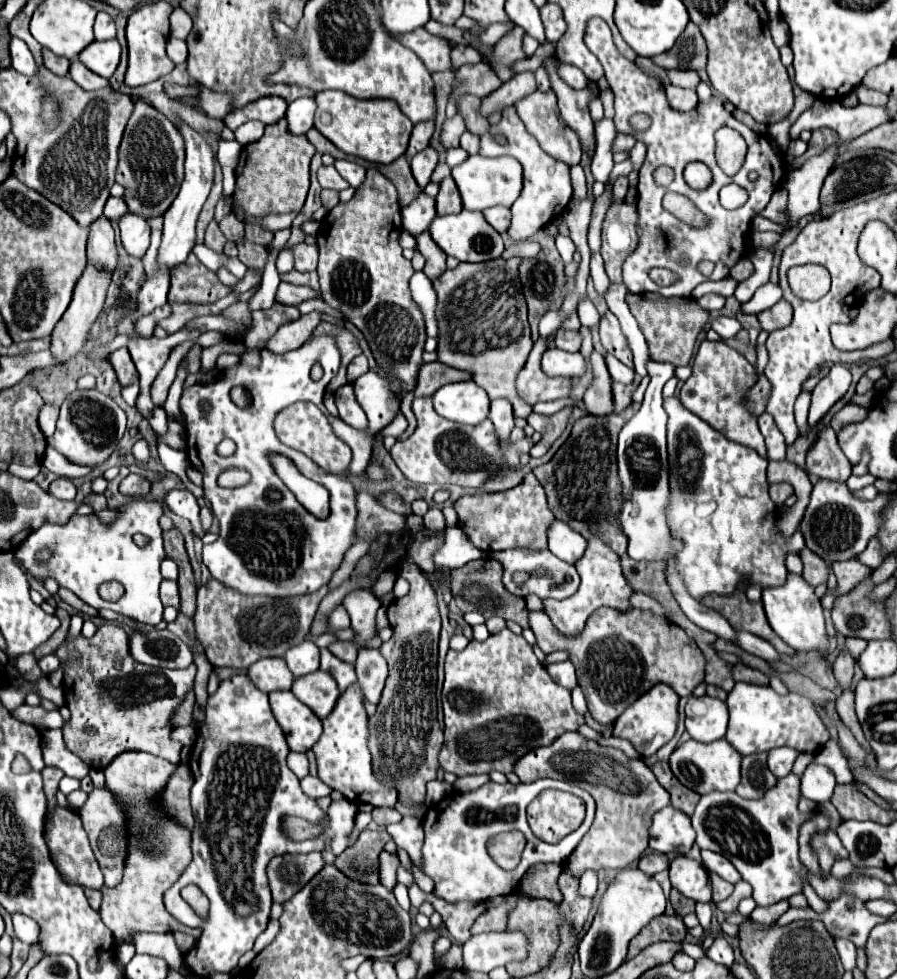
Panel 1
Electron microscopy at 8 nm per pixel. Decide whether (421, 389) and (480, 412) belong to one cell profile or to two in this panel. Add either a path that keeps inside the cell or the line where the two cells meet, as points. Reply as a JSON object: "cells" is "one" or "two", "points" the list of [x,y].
{"cells":"two","points":[[432,397],[440,388],[442,388],[442,386],[445,386],[446,384],[471,379]]}

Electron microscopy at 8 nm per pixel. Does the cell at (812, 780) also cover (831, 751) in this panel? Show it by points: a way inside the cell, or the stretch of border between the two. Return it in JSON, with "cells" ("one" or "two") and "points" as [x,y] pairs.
{"cells":"two","points":[[813,763],[818,763],[827,766],[830,770],[832,770],[832,772],[835,774],[837,784]]}

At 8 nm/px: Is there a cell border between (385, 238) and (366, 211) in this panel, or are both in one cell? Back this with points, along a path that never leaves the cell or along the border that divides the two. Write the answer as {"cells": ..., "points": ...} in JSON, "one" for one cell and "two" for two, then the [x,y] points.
{"cells":"one","points":[[374,229]]}

